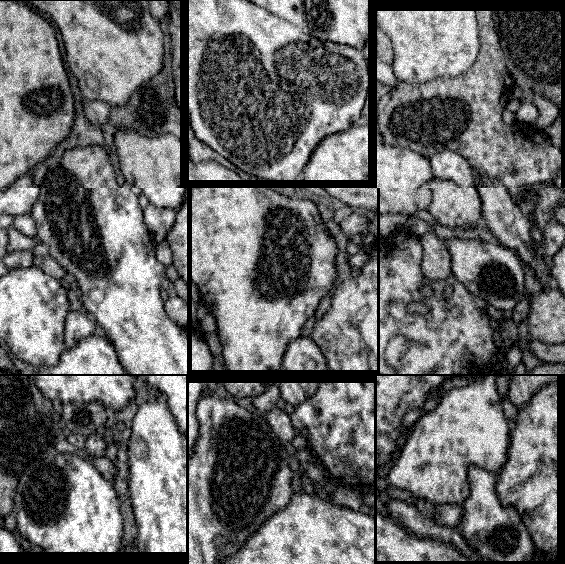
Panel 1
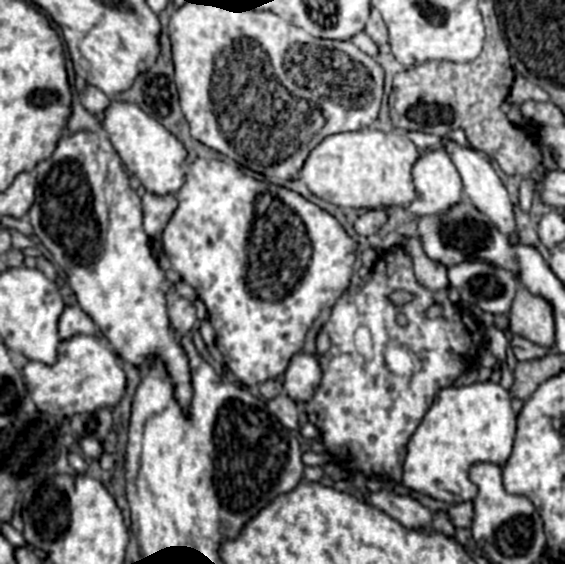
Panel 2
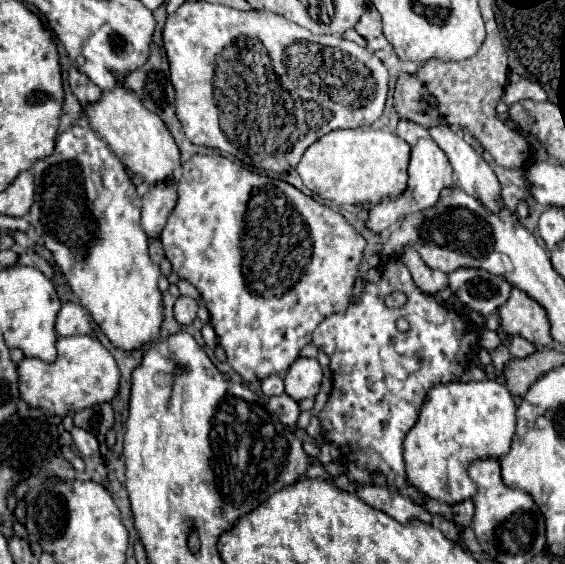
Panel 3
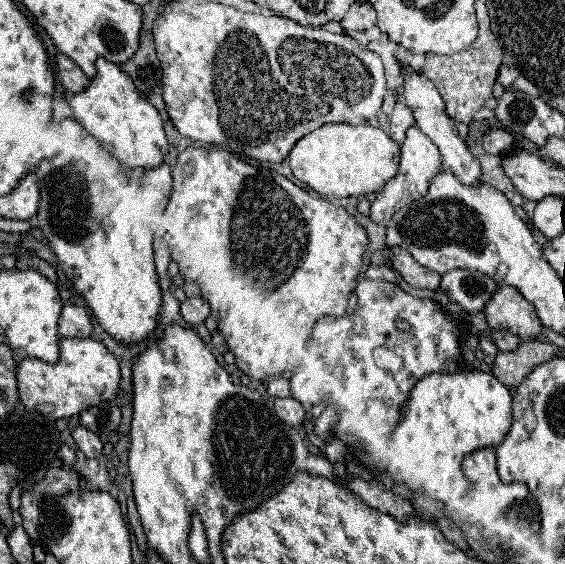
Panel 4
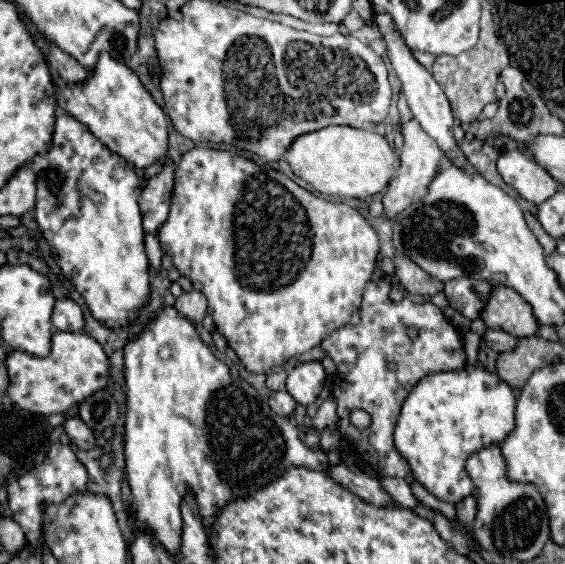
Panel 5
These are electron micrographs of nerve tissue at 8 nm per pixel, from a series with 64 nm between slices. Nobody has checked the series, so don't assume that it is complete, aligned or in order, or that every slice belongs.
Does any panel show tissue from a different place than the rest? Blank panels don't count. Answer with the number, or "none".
none

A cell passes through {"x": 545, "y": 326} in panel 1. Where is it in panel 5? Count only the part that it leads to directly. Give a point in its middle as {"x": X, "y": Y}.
{"x": 507, "y": 312}

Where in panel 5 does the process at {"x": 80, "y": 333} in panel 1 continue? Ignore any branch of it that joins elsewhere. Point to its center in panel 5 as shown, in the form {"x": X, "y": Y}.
{"x": 67, "y": 317}

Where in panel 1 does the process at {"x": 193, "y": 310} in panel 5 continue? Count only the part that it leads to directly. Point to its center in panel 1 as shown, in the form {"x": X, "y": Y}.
{"x": 177, "y": 310}

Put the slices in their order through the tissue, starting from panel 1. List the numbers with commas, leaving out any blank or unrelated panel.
1, 2, 3, 4, 5

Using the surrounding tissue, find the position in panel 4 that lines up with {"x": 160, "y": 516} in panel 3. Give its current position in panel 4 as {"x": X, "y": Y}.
{"x": 165, "y": 520}

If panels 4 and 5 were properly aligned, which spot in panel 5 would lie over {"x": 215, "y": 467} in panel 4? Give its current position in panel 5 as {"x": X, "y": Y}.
{"x": 210, "y": 463}

